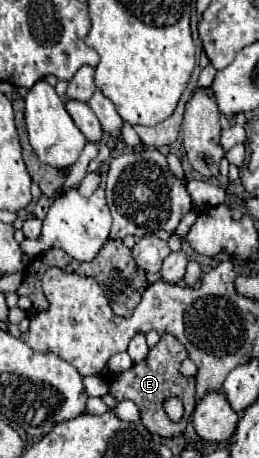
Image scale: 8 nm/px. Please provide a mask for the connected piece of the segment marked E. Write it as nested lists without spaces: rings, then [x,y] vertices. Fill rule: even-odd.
[[[162,335],[158,345],[150,349],[146,361],[140,361],[138,365],[132,365],[128,371],[122,371],[112,377],[110,395],[116,401],[124,401],[124,399],[134,401],[140,409],[140,421],[142,421],[142,425],[146,425],[146,429],[150,429],[150,433],[156,433],[160,437],[176,437],[186,429],[186,425],[192,417],[192,411],[196,407],[194,377],[184,377],[180,373],[180,363],[186,357],[188,357],[188,353],[178,339],[174,339],[172,335]],[[168,397],[178,397],[184,403],[184,417],[178,423],[170,421],[164,411],[164,401]]]

